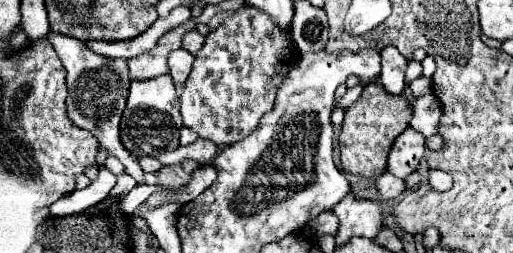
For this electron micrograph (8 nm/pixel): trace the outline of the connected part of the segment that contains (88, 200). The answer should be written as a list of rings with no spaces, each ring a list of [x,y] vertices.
[[[99,165],[97,179],[89,187],[85,187],[81,191],[71,191],[69,195],[65,195],[59,201],[55,201],[49,207],[51,215],[67,217],[67,215],[75,215],[75,213],[81,213],[81,211],[93,207],[95,203],[105,199],[105,195],[113,189],[115,181],[117,181],[117,175],[113,175],[107,167]]]

